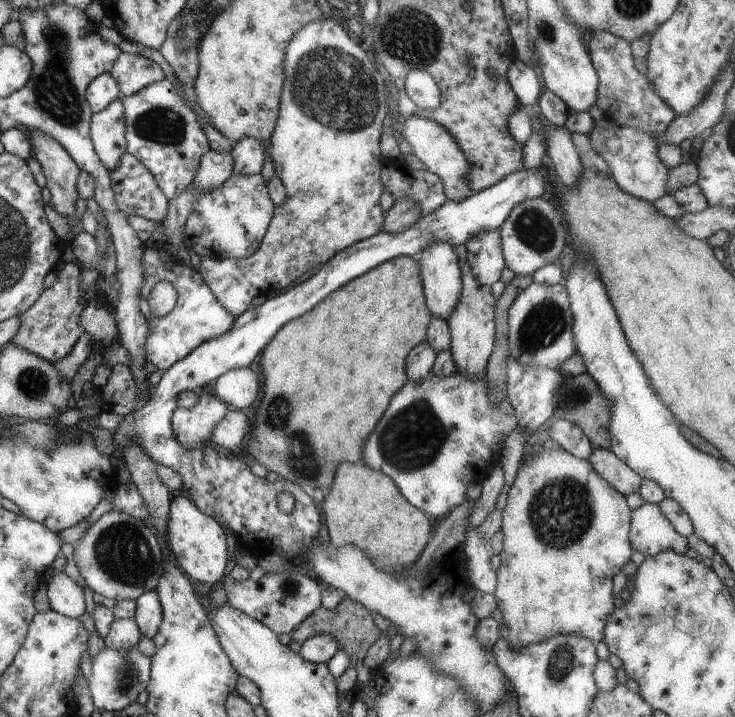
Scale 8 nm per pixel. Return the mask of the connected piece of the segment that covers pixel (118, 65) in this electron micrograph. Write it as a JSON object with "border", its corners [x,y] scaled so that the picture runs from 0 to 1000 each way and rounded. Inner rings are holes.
{"border":[[[163,74],[156,84],[150,106],[158,113],[165,134],[177,134],[193,121],[223,110],[219,95],[192,77]]]}

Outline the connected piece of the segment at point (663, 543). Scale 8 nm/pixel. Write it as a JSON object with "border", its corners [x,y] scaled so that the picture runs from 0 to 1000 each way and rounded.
{"border":[[[884,702],[857,714],[854,753],[860,767],[878,777],[903,768],[931,774],[936,767],[933,750],[918,742],[894,704]]]}

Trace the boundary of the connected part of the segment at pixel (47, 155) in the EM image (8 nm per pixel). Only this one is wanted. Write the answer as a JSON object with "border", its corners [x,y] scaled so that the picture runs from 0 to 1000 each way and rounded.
{"border":[[[52,183],[39,184],[39,198],[48,213],[45,219],[56,232],[72,293],[88,305],[102,305],[105,232],[75,195]]]}

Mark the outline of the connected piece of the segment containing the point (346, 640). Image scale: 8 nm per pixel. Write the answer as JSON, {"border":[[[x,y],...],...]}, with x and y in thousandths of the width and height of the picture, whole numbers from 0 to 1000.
{"border":[[[467,831],[464,840],[452,851],[431,848],[423,854],[396,883],[396,893],[412,897],[418,890],[427,886],[446,886],[457,894],[459,908],[471,911],[475,925],[482,929],[484,923],[493,923],[505,898],[520,887],[520,881],[510,873],[503,855],[491,842]]]}

